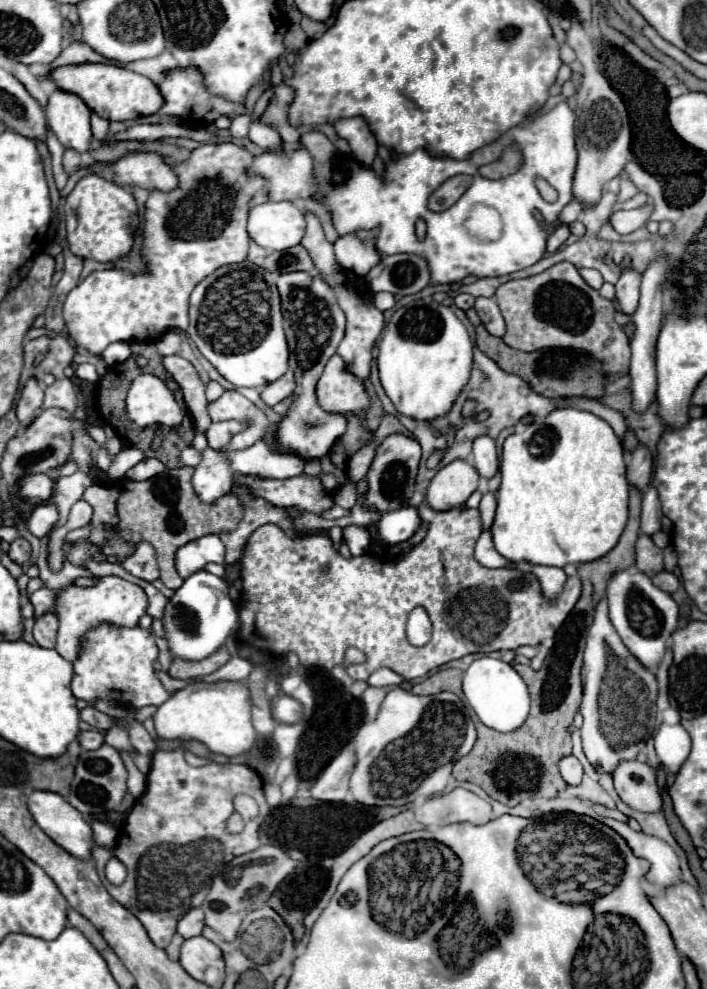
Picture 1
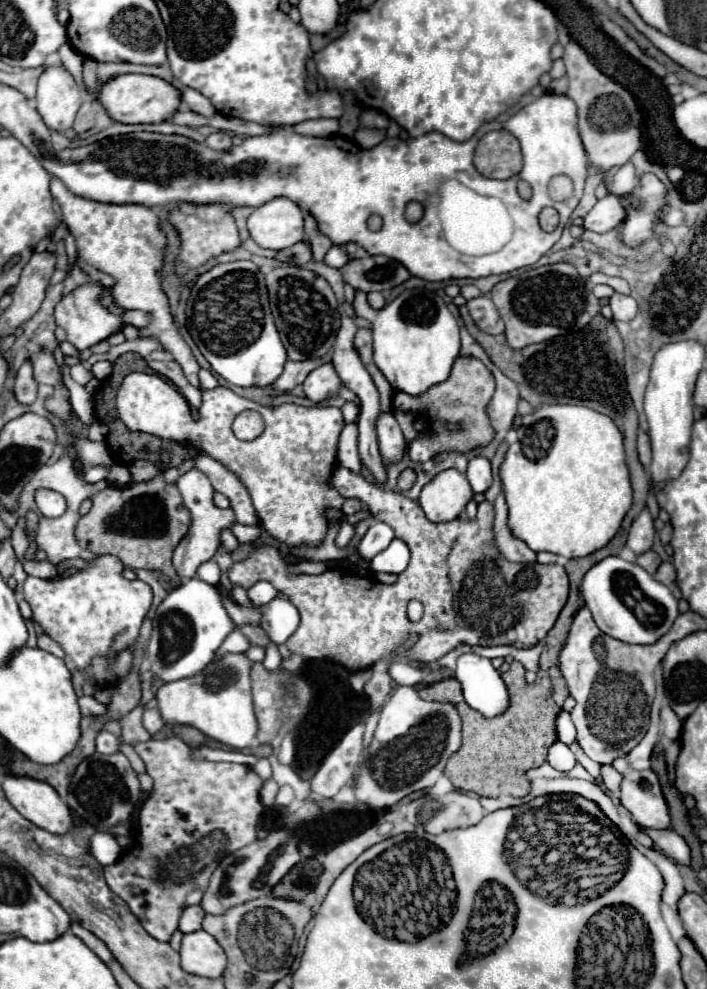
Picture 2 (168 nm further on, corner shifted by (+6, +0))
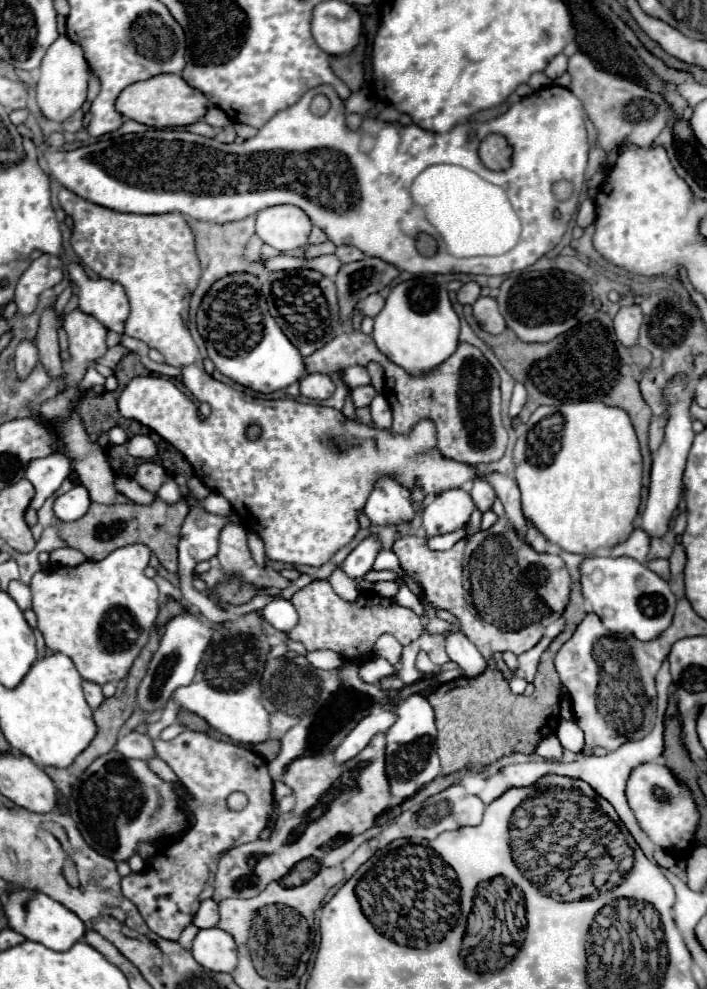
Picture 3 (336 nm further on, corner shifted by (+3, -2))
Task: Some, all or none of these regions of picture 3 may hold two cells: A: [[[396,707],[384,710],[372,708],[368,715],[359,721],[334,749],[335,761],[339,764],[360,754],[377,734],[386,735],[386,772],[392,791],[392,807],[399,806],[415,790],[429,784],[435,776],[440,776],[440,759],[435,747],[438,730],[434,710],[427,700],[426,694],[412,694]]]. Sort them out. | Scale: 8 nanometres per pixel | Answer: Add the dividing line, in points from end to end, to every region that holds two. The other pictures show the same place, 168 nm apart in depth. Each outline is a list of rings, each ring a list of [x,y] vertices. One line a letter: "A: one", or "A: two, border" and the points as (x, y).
A: two, border (392, 708), (396, 719), (385, 733)

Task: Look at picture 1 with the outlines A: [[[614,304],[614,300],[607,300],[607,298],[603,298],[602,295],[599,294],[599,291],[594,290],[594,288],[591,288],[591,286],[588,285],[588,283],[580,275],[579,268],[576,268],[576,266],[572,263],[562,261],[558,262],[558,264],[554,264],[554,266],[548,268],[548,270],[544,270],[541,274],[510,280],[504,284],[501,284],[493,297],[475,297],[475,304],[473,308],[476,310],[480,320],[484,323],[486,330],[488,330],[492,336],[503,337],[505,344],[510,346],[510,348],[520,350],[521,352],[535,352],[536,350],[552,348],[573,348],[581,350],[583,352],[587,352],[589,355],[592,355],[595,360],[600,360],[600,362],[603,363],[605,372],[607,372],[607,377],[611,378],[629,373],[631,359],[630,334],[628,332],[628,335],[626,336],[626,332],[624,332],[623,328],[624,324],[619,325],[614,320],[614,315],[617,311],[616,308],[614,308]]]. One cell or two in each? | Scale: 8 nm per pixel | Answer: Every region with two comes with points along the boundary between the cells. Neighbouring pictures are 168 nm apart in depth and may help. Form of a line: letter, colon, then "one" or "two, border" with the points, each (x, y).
A: two, border (493, 297), (505, 323), (506, 328), (503, 336)

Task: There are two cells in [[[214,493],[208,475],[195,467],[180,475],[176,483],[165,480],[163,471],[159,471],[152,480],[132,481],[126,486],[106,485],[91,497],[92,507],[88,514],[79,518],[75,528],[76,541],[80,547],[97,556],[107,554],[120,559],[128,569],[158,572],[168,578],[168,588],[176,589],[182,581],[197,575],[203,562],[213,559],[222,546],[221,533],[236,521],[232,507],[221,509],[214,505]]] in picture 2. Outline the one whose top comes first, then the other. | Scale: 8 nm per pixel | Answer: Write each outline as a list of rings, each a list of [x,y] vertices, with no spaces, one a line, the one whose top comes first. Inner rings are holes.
[[[194,467],[188,470],[186,474],[180,475],[176,484],[184,505],[190,510],[192,518],[192,524],[190,525],[190,529],[188,529],[188,533],[182,538],[173,552],[172,566],[176,569],[182,581],[185,581],[197,575],[198,567],[203,562],[213,559],[214,554],[222,546],[221,533],[224,529],[228,529],[236,520],[232,507],[221,509],[214,505],[213,497],[215,490],[213,490],[208,475],[204,474],[204,472]]]
[[[159,471],[152,480],[126,486],[106,485],[91,497],[90,510],[79,518],[75,538],[80,547],[97,556],[107,554],[120,559],[131,570],[149,570],[168,578],[166,586],[176,589],[182,579],[173,568],[173,552],[188,533],[192,518],[176,483],[164,479]]]

